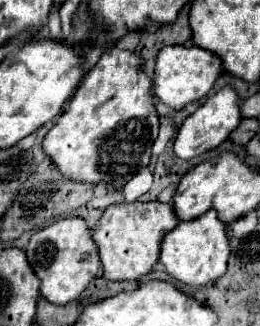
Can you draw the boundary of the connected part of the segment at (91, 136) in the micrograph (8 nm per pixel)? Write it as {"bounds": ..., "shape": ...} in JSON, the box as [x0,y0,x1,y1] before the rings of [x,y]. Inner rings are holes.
{"bounds":[43,48,159,190],"shape":[[[109,48],[103,52],[99,62],[83,82],[79,84],[77,92],[69,100],[65,112],[55,120],[55,126],[47,132],[43,138],[43,152],[51,158],[55,168],[69,180],[73,182],[87,182],[87,184],[99,184],[105,182],[107,188],[119,190],[123,188],[133,174],[137,174],[141,168],[149,164],[151,156],[151,146],[157,138],[159,132],[159,116],[153,106],[153,94],[151,94],[151,76],[147,76],[141,70],[141,56],[129,50],[119,50],[119,48]],[[135,118],[149,118],[151,124],[149,128],[143,126],[141,122],[137,124]]]}

